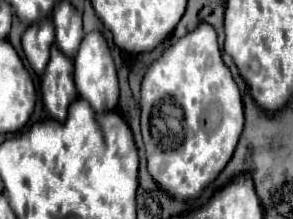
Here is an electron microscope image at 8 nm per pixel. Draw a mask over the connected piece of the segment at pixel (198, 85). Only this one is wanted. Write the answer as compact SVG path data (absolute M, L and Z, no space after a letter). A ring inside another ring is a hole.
M202 23L202 27L196 27L190 35L184 35L174 45L170 45L162 57L148 67L142 79L140 111L142 139L148 157L148 173L152 179L170 197L184 201L200 197L200 193L220 175L220 171L230 161L244 125L240 91L232 79L230 69L222 61L216 31L212 27Z

